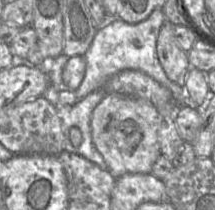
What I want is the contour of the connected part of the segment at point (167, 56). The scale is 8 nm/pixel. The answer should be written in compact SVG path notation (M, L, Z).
M165 21L157 38L156 52L166 76L176 84L184 86L191 65L187 52L176 42L174 25Z

